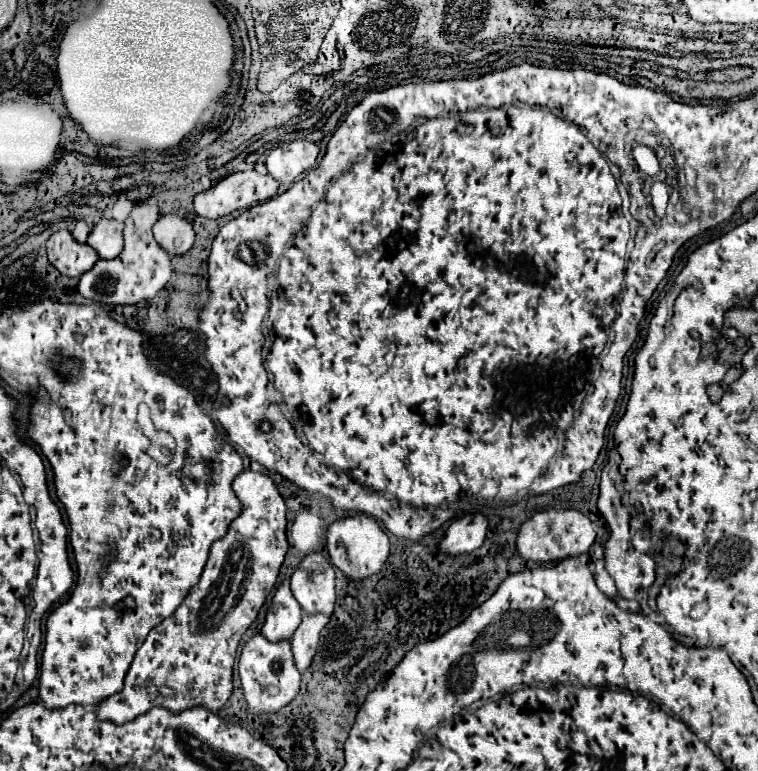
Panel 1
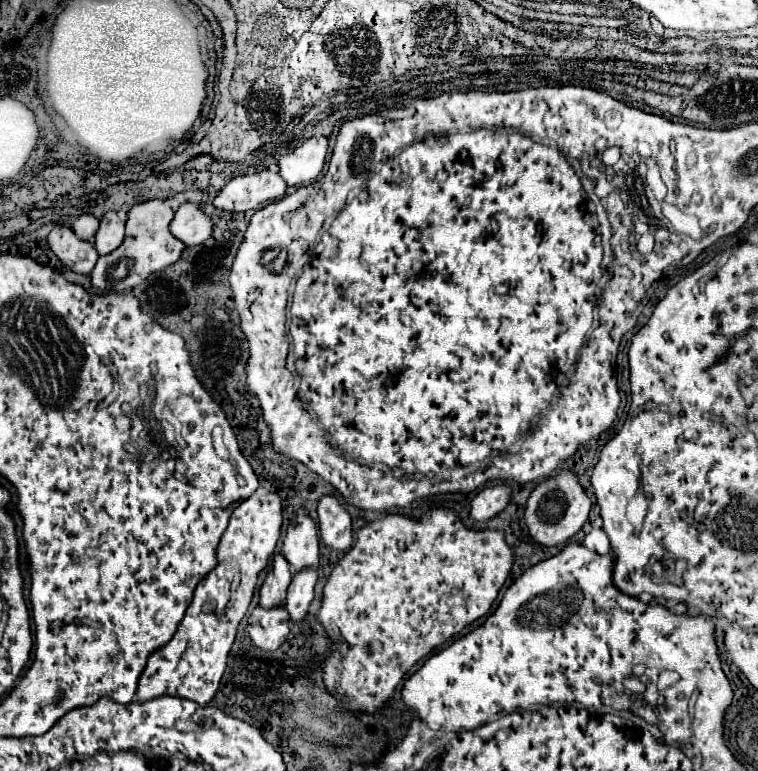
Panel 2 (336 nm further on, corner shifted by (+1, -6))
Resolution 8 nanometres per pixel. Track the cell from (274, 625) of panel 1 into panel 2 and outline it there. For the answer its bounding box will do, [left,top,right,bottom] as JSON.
[259,554,291,608]

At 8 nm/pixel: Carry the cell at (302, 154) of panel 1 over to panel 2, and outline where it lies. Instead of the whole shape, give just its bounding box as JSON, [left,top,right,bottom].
[279,136,327,188]

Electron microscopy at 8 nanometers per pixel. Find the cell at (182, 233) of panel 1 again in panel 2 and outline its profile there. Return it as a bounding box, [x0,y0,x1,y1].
[171,204,213,246]

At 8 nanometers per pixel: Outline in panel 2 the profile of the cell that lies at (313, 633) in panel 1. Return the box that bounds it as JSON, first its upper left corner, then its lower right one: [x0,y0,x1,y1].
[285,570,317,620]

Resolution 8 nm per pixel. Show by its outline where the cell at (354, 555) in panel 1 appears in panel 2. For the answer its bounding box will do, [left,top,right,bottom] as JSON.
[317,494,353,552]

